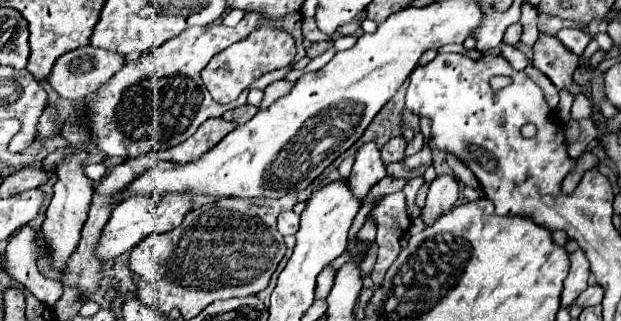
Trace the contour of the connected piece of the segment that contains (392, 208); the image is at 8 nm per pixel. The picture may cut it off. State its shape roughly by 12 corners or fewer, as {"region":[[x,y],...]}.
{"region":[[404,193],[386,195],[372,213],[378,223],[378,259],[382,283],[410,227]]}

